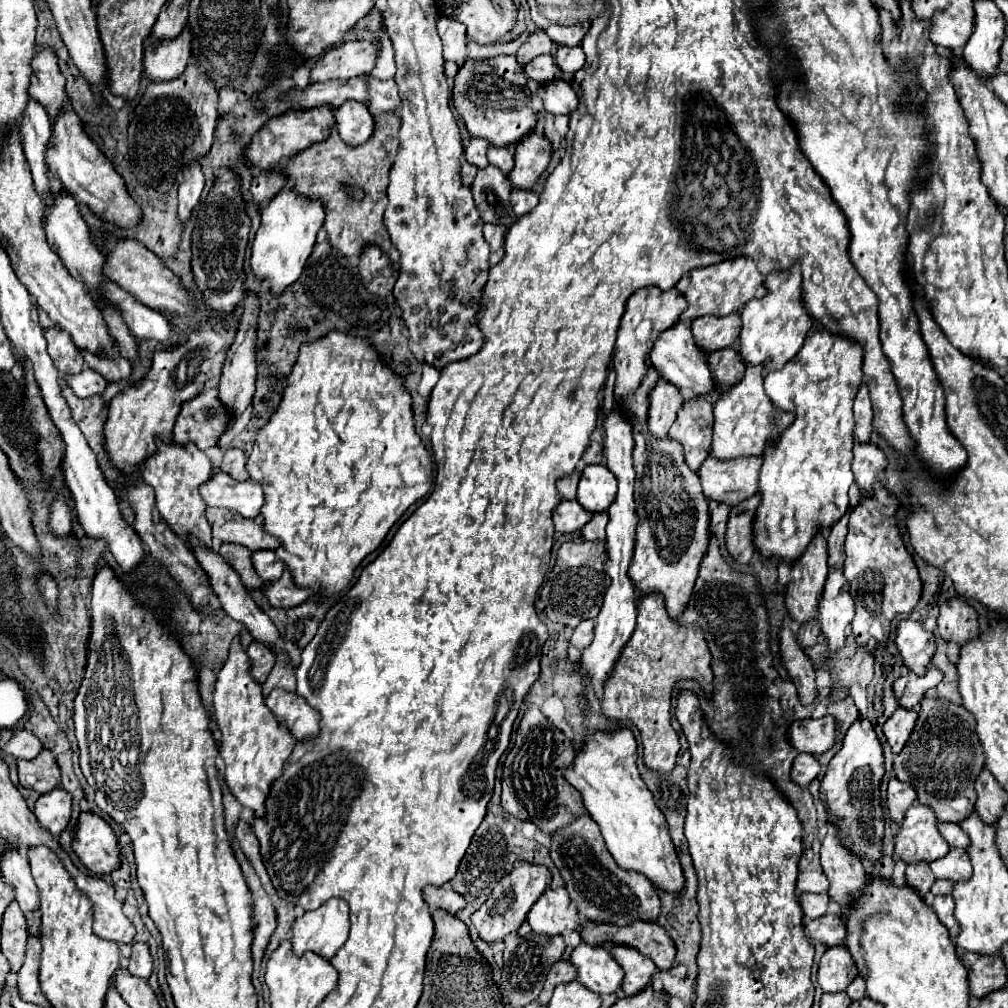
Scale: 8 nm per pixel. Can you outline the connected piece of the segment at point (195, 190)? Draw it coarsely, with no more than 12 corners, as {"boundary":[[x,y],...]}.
{"boundary":[[189,164],[179,186],[181,224],[189,222],[205,186],[201,166]]}

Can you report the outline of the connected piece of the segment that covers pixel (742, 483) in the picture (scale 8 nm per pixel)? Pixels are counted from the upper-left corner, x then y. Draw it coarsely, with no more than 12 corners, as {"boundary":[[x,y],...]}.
{"boundary":[[761,458],[699,468],[703,494],[735,506],[757,492]]}

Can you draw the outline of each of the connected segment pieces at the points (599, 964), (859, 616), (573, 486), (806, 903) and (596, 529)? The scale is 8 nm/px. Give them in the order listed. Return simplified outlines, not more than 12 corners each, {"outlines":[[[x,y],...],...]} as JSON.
{"outlines":[[[603,946],[571,954],[577,980],[597,994],[621,986],[623,970]],[[889,490],[861,498],[845,540],[853,636],[885,644],[921,596]],[[581,466],[557,484],[563,500],[575,500]],[[801,894],[799,906],[805,920],[827,912],[827,894]],[[595,514],[583,528],[583,540],[605,542],[607,514]]]}

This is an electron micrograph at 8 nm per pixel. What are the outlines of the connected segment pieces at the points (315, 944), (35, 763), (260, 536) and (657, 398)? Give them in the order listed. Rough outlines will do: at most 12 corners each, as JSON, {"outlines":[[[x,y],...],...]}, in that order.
{"outlines":[[[331,898],[293,924],[293,952],[331,960],[349,936],[349,906]],[[49,750],[17,760],[19,784],[39,794],[59,786]],[[207,508],[213,538],[251,552],[275,550],[261,520],[223,508]],[[661,378],[649,398],[649,432],[667,438],[683,398]]]}

